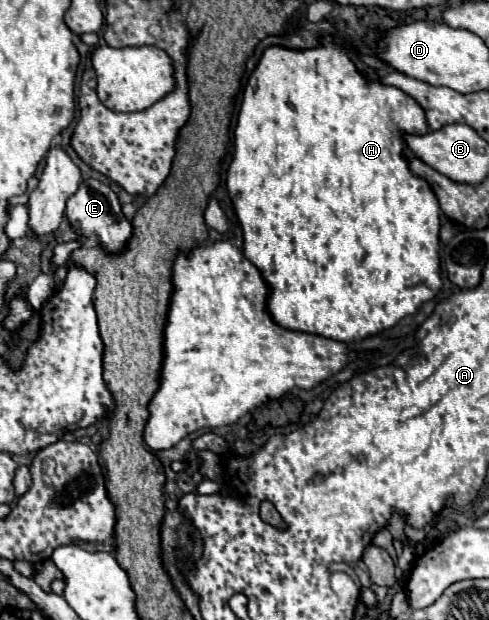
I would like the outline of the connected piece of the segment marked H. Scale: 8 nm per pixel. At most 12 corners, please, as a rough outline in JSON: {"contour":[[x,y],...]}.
{"contour":[[265,50],[227,190],[281,328],[345,344],[443,286],[423,108]]}

